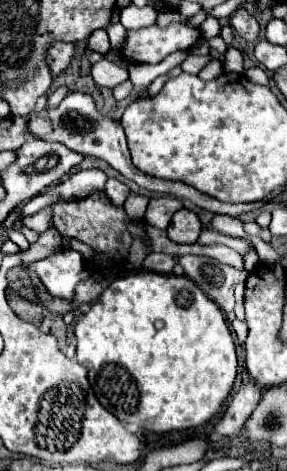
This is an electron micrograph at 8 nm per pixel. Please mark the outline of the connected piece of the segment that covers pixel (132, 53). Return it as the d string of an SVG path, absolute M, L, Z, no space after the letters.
M174 21L166 29L154 23L144 29L128 29L120 55L130 63L160 63L170 53L192 49L200 39L198 27L190 27L186 21Z

